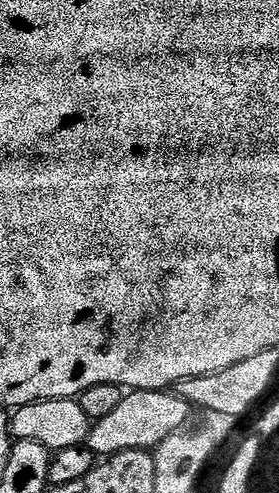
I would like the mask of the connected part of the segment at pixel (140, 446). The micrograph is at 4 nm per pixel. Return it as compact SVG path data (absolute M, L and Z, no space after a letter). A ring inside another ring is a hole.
M131 390L110 415L97 419L90 427L88 449L99 459L129 450L153 451L168 436L179 433L190 418L192 407L177 392L166 390Z

